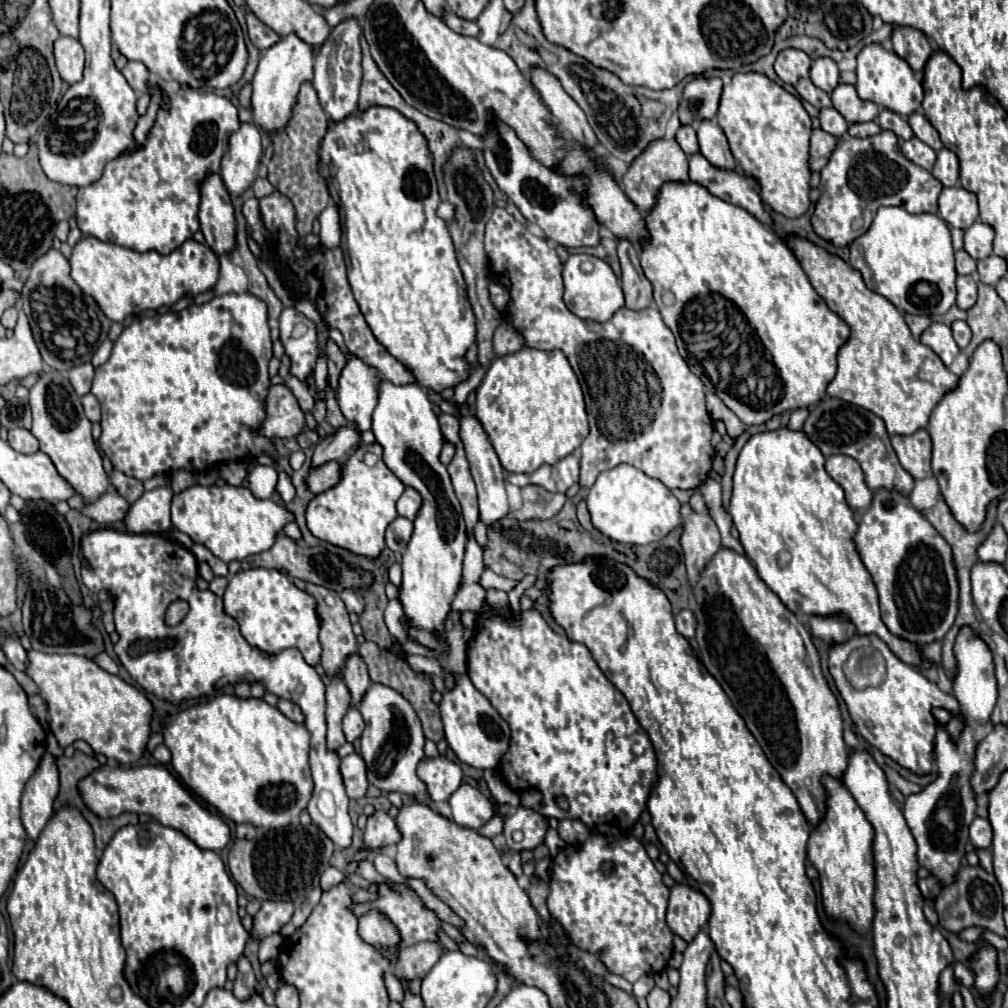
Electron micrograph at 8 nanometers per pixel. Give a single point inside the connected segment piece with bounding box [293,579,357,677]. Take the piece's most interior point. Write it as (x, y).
(337, 640)

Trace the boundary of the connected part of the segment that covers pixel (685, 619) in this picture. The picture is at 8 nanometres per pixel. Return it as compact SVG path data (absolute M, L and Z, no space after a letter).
M683 609L681 613L675 615L675 625L683 637L691 639L695 635L695 619L693 619L693 613L689 609Z

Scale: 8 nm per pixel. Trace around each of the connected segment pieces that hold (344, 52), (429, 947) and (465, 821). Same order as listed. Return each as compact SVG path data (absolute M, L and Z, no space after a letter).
M351 17L335 25L329 33L329 39L319 47L315 55L315 77L313 87L319 95L321 107L329 115L331 121L341 121L347 115L357 111L357 99L359 99L359 85L361 85L361 25L359 19Z
M429 941L405 947L399 953L397 963L393 963L393 975L405 985L409 985L413 979L423 979L443 953L445 947L441 943L429 943Z
M461 783L461 787L449 797L449 805L453 819L469 829L479 829L493 817L491 801L469 783Z

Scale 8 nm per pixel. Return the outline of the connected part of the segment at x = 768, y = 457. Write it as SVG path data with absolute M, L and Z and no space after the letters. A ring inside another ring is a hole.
M779 427L775 431L763 431L749 437L737 457L729 515L741 535L741 543L747 555L755 561L759 577L787 605L789 611L799 617L809 613L833 615L841 611L857 625L859 633L875 633L905 663L915 667L929 667L929 663L919 657L919 651L913 643L891 635L881 621L879 599L873 579L869 579L869 571L865 571L857 549L853 547L853 531L857 531L853 511L845 501L843 487L827 475L825 457L821 455L819 447L811 443L803 431Z

